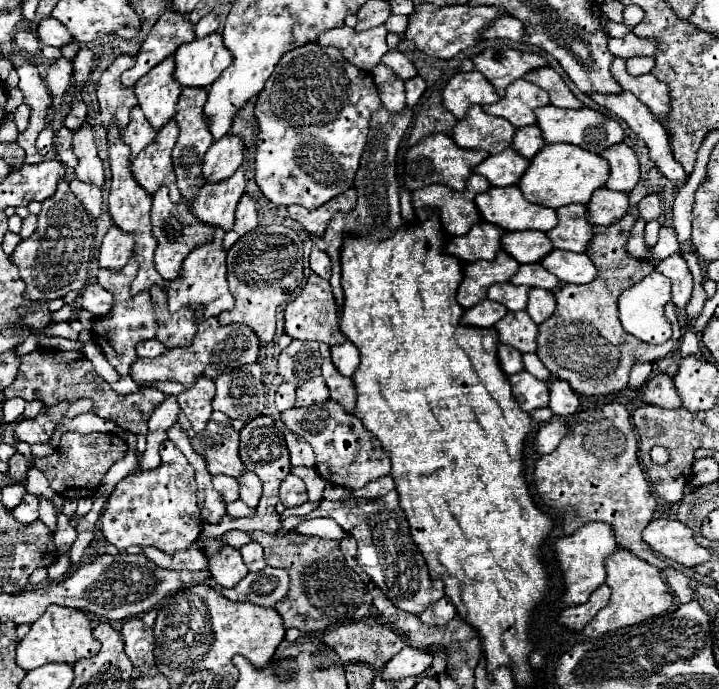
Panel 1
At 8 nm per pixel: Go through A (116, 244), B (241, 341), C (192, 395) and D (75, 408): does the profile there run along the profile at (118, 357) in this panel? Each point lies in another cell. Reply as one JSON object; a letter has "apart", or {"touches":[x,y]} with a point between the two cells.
{"A":{"touches":[119,270]},"B":{"touches":[130,365]},"C":"apart","D":"apart"}

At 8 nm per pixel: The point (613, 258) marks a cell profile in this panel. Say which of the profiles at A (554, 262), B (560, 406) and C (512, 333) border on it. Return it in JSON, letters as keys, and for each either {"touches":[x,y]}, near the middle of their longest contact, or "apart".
{"A":{"touches":[592,279]},"B":{"touches":[569,385]},"C":{"touches":[535,339]}}

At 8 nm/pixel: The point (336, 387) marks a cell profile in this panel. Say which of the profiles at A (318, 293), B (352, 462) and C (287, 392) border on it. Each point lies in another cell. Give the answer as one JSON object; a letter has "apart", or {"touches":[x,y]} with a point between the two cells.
{"A":{"touches":[325,343]},"B":{"touches":[341,406]},"C":"apart"}

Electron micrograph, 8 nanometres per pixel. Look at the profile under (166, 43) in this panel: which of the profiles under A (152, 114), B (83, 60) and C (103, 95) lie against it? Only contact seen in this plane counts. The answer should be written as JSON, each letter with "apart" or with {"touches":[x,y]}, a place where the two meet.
{"A":{"touches":[151,69]},"B":"apart","C":{"touches":[123,72]}}

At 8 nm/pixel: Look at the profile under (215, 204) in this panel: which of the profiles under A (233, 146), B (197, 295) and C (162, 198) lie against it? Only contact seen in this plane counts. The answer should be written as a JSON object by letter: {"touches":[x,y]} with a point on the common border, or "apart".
{"A":{"touches":[226,179]},"B":{"touches":[220,228]},"C":{"touches":[196,217]}}

